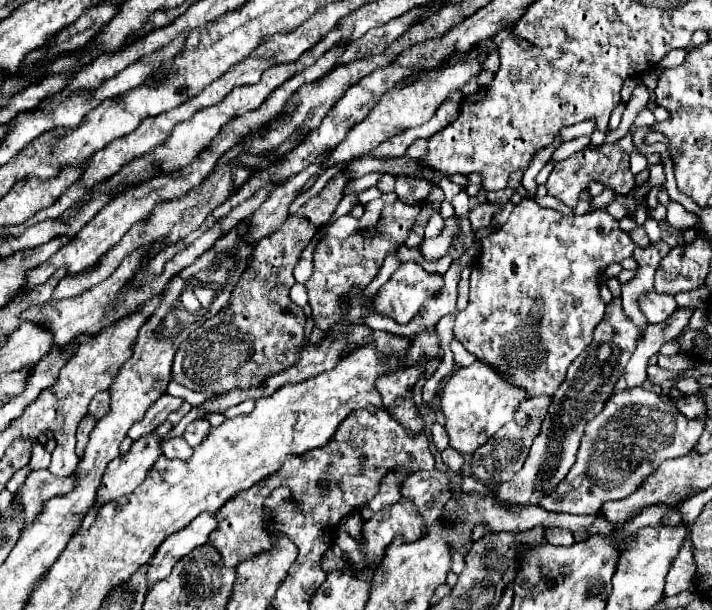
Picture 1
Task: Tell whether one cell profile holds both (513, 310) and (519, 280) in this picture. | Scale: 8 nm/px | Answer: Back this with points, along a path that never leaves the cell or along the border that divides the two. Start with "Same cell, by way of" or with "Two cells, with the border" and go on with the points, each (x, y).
Same cell, by way of (513, 292)

